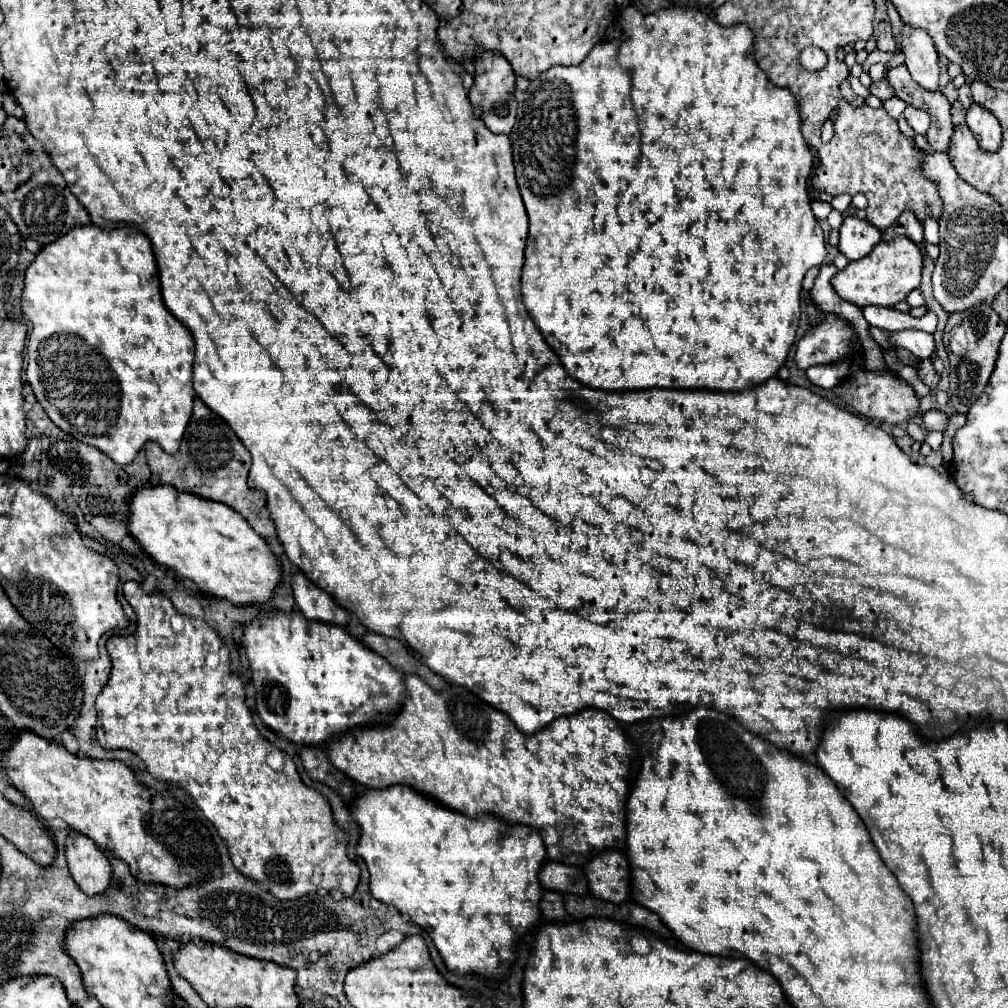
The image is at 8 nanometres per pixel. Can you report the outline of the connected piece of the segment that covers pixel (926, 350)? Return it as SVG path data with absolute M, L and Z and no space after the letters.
M907 329L899 333L891 333L893 347L903 347L911 351L917 359L929 359L935 351L935 339L931 333L919 331L919 329Z

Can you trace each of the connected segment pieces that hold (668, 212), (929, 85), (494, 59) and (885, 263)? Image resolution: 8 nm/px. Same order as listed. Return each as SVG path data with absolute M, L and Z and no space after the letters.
M627 7L621 13L621 27L625 31L625 41L605 40L597 43L591 53L585 57L585 61L577 67L551 67L543 75L539 75L535 81L529 83L529 89L523 93L515 93L517 97L517 121L511 129L511 145L513 145L513 161L515 161L515 175L517 175L517 185L529 215L529 239L525 247L525 265L521 273L521 297L523 303L543 333L545 341L553 347L553 351L561 357L561 363L565 365L565 371L593 387L593 389L605 389L605 391L629 391L629 389L709 389L709 391L741 391L753 385L761 385L761 381L771 379L785 363L789 349L795 341L797 327L799 327L799 317L801 317L801 303L799 303L799 293L801 293L801 283L809 267L819 267L823 265L827 257L825 249L825 237L823 229L819 227L815 215L811 213L811 199L807 195L807 175L813 165L813 155L809 151L809 145L805 143L801 135L801 117L797 111L797 101L789 89L775 87L767 75L757 67L753 59L753 33L747 25L733 25L733 27L721 27L717 21L709 19L707 13L699 9L683 9L683 7L667 7L661 9L653 15L643 17L635 7Z
M903 25L899 51L905 55L905 67L909 69L913 81L929 91L937 91L939 55L935 51L933 39L925 33L925 29L913 29L909 25Z
M477 49L475 53L475 83L469 89L469 99L473 103L473 107L481 107L483 111L495 111L497 105L505 105L509 95L513 95L515 89L515 73L509 65L509 61L505 61L505 57L501 57L501 53L489 53L487 49Z
M895 237L893 241L877 243L869 255L863 259L851 261L845 269L841 269L833 279L831 287L835 293L857 305L857 307L867 307L867 305L881 305L881 307L893 307L899 301L905 301L907 295L919 287L921 283L921 269L923 269L923 255L919 247L909 241L907 237Z

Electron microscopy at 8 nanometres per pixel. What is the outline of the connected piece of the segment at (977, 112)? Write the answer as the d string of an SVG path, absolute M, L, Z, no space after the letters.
M973 103L967 109L967 127L975 135L981 149L993 153L993 151L997 151L1001 147L1001 125L993 117L993 113L983 109L981 105Z

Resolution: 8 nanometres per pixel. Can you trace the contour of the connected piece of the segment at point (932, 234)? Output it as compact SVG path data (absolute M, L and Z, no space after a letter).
M927 217L925 219L925 243L933 243L937 245L939 243L939 233L937 233L937 221Z

